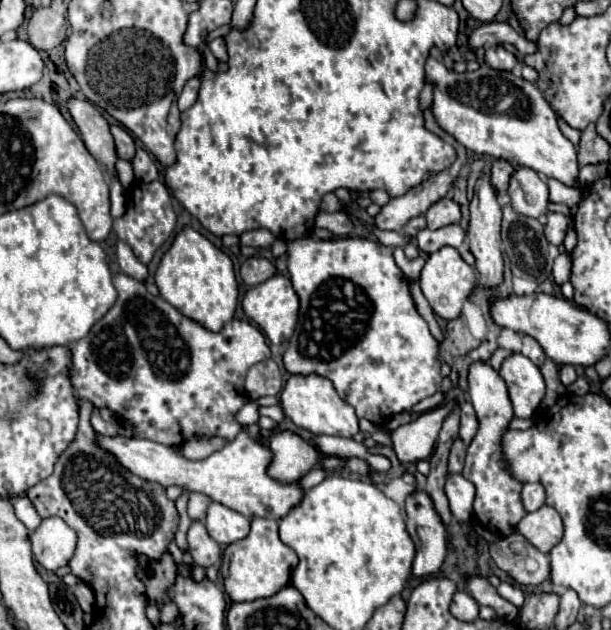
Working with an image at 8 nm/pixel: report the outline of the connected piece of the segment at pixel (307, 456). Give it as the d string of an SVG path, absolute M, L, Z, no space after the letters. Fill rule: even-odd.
M283 430L283 432L275 432L269 436L267 446L273 452L273 462L269 466L269 474L277 480L285 480L285 482L293 482L301 476L305 476L311 468L319 466L325 468L329 472L347 466L351 470L361 472L363 476L369 474L369 464L365 460L359 458L337 458L337 456L321 456L319 450L303 440L301 436L297 436L291 430Z

